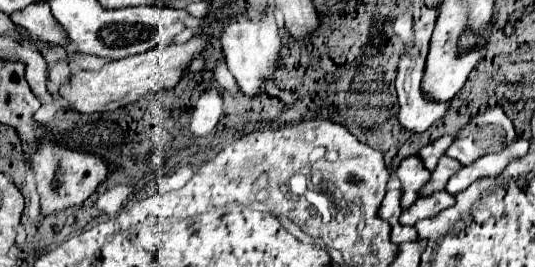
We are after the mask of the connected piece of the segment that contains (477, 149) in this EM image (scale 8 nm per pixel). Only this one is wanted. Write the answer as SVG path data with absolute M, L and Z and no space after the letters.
M491 107L475 115L447 147L445 155L457 159L461 165L473 163L485 153L499 151L515 139L515 129L509 117L499 107Z

